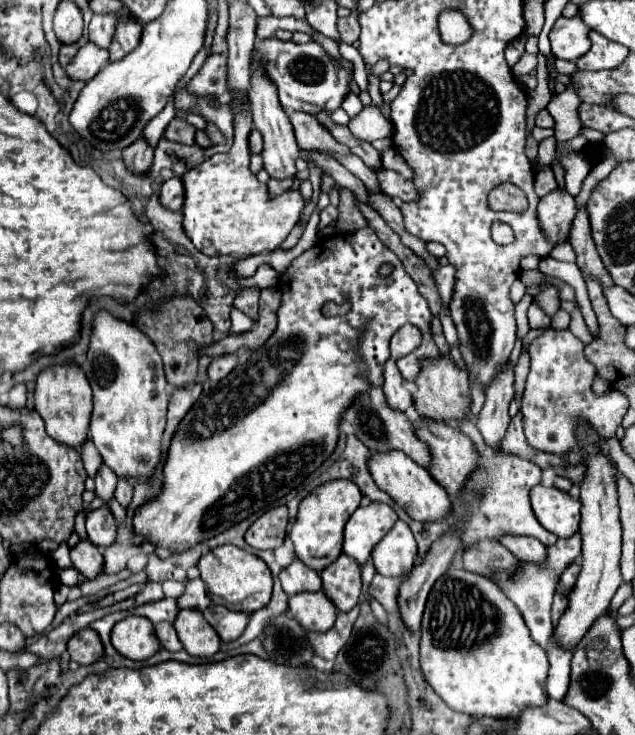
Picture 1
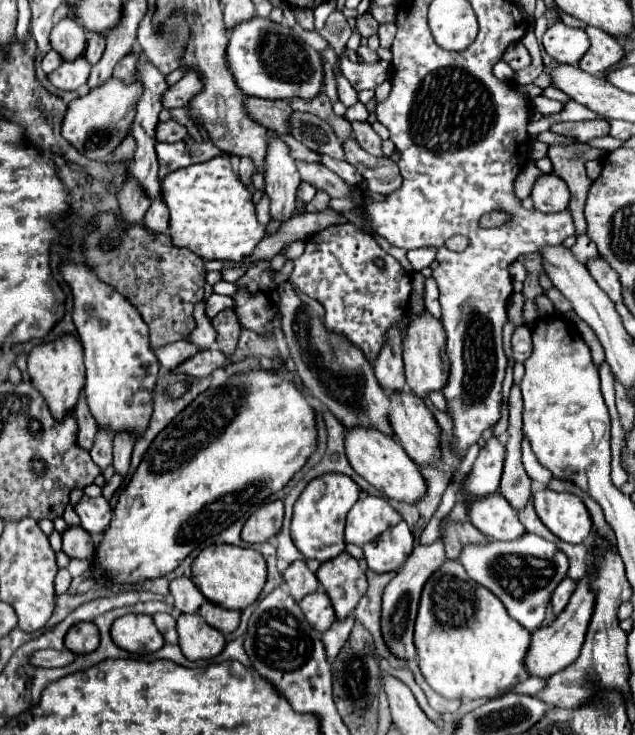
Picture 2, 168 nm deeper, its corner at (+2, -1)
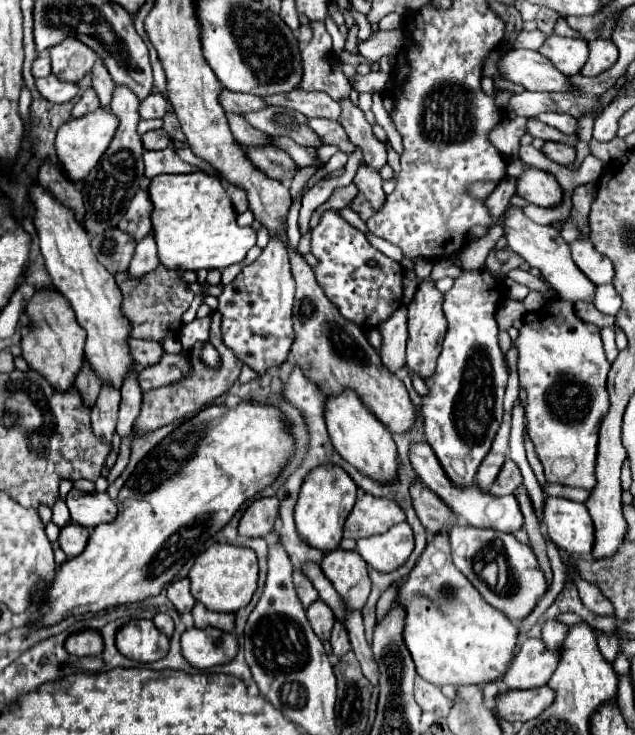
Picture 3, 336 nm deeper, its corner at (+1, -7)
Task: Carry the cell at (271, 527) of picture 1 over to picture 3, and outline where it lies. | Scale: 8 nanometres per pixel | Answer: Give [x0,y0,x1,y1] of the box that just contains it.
[238,497,280,537]

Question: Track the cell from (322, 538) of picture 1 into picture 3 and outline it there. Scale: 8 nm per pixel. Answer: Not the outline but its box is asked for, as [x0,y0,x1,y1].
[294,465,358,553]

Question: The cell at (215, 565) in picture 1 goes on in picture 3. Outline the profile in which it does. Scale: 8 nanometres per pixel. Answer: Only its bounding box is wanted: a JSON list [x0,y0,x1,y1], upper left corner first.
[188,543,258,613]

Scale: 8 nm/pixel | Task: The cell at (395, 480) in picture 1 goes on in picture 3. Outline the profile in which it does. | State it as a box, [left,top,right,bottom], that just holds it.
[326,391,398,485]

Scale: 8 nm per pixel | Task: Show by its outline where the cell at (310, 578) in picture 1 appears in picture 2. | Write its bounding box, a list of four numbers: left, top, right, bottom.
[283,561,319,603]

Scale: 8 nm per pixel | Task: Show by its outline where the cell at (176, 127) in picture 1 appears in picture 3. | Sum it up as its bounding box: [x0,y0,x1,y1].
[142,129,172,149]

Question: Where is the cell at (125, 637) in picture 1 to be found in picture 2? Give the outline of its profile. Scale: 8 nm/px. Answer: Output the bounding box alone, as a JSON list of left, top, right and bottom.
[113,615,163,653]

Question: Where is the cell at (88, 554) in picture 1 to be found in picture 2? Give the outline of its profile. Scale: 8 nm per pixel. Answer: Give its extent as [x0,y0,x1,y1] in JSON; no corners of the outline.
[63,527,95,559]

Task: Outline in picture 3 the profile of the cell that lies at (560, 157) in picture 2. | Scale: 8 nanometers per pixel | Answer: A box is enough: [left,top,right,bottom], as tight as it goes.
[542,143,576,165]

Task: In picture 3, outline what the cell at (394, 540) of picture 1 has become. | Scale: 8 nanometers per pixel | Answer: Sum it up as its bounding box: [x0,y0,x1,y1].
[358,523,414,573]

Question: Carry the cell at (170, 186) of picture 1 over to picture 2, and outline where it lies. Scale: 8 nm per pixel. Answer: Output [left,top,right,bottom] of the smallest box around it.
[143,199,169,235]

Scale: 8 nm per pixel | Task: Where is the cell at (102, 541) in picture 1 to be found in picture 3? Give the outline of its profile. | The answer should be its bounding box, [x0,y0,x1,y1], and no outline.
[66,489,116,531]

